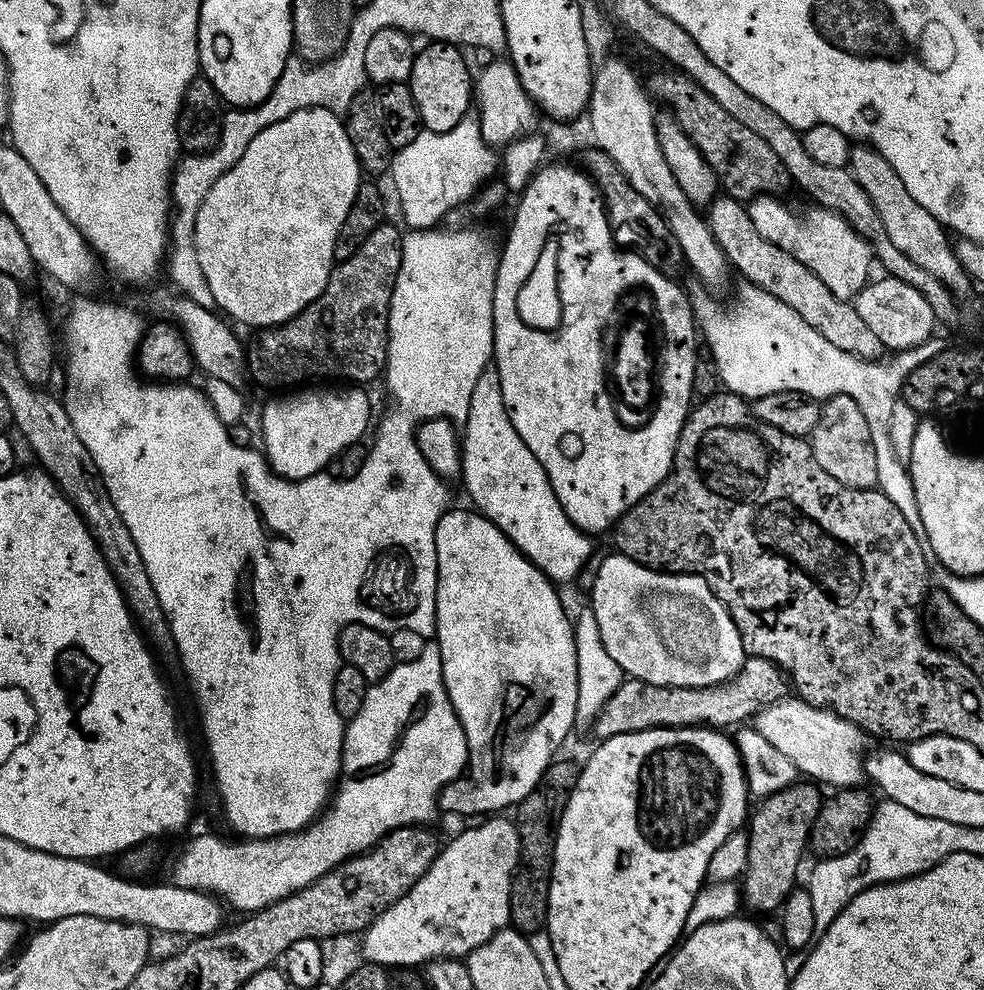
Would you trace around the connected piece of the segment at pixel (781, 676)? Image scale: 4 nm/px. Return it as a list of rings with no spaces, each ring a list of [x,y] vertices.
[[[748,656],[740,668],[723,684],[705,688],[690,686],[658,686],[654,682],[624,678],[613,693],[608,695],[604,707],[595,720],[597,741],[608,740],[618,734],[641,732],[651,728],[694,728],[707,726],[727,729],[727,724],[740,726],[747,718],[755,717],[758,706],[773,704],[787,697],[790,681],[783,668],[761,656]]]

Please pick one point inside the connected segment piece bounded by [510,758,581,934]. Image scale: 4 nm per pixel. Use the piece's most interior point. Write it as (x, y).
(537, 819)

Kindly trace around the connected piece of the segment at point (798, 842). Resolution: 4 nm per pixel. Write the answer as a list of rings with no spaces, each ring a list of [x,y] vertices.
[[[793,782],[787,788],[763,797],[747,821],[749,860],[742,875],[742,900],[756,912],[772,912],[775,908],[777,911],[792,889],[797,887],[800,859],[804,856],[804,848],[806,852],[809,847],[812,823],[814,818],[818,818],[822,803],[821,789],[815,783],[800,783]]]

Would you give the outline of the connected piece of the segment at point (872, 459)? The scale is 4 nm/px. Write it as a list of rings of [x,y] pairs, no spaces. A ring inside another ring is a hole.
[[[830,396],[823,401],[820,417],[810,435],[812,453],[818,458],[818,466],[838,478],[851,488],[876,488],[876,479],[880,476],[880,460],[876,443],[872,441],[870,426],[866,426],[866,414],[849,396]],[[880,459],[880,460],[879,460]]]

